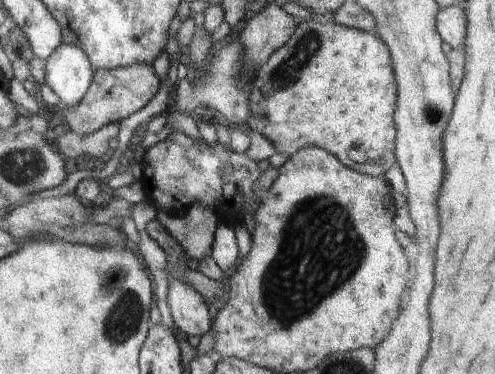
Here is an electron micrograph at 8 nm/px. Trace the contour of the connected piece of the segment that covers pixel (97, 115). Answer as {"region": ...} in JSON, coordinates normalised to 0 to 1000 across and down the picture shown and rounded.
{"region":[[[291,166],[259,171],[246,182],[230,182],[230,187],[192,187],[188,209],[166,267],[149,278],[145,289],[125,291],[125,299],[117,305],[137,332],[141,350],[162,364],[198,353],[228,326],[242,329],[246,316],[259,316],[283,297],[311,262],[325,227],[307,168]]]}

